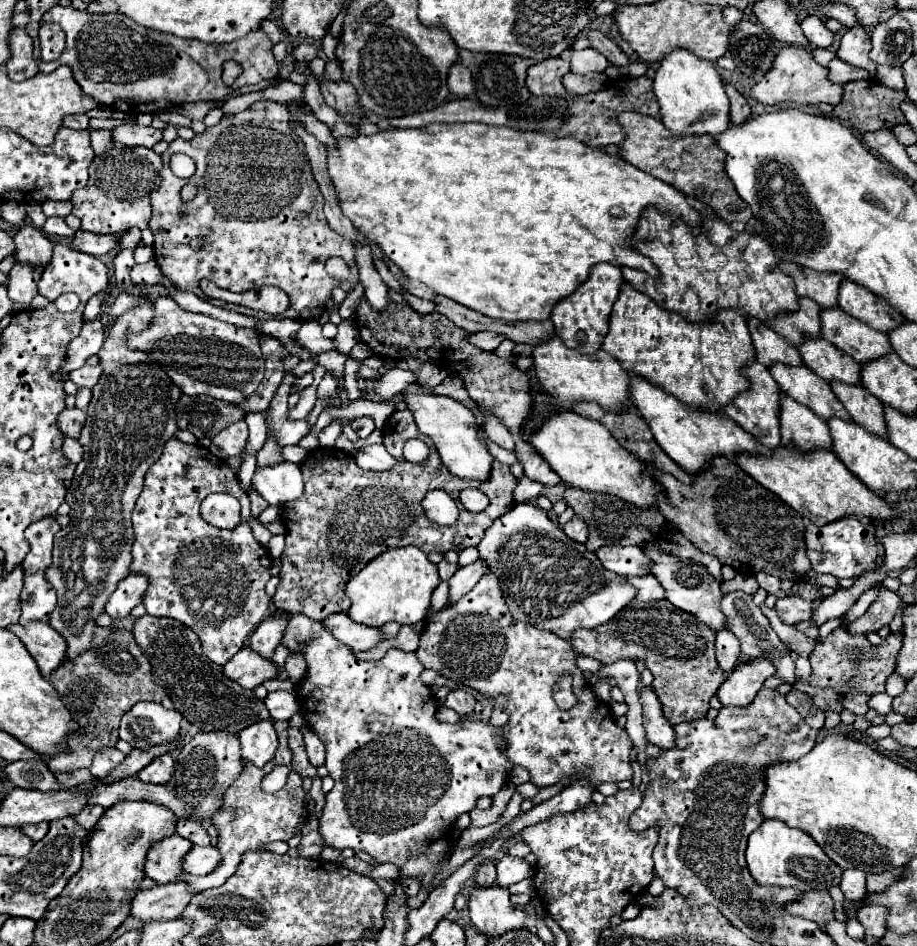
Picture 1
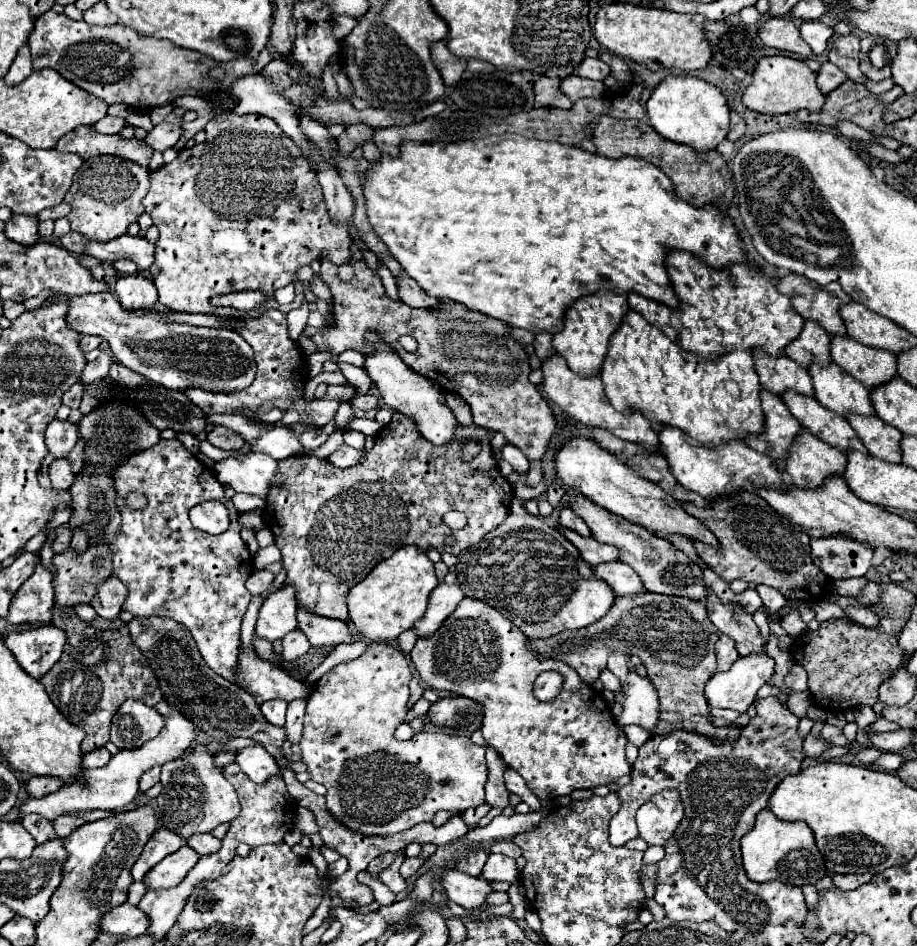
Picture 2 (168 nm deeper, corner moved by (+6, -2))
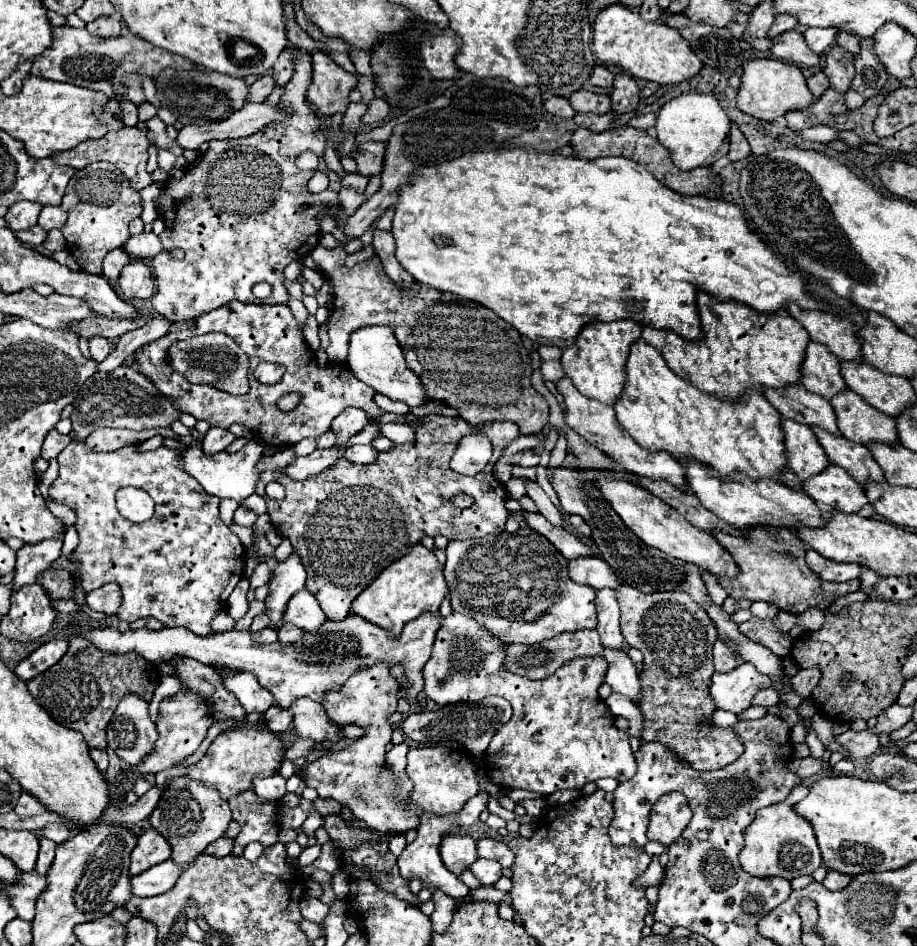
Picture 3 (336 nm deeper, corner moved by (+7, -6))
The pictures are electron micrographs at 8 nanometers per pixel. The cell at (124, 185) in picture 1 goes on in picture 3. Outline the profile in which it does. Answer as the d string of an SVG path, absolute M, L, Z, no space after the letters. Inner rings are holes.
M106 161L90 163L88 167L78 169L66 187L60 207L68 211L68 221L62 227L68 251L76 257L80 269L96 275L102 275L102 259L106 253L122 247L130 237L128 223L142 213L140 193L130 185L130 179Z

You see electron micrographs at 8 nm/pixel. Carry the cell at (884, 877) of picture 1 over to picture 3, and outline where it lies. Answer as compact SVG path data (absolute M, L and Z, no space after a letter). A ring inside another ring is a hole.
M828 871L826 879L824 879L824 887L830 889L830 891L842 891L844 887L848 887L852 881L850 875L844 875L844 873L838 873L838 871Z

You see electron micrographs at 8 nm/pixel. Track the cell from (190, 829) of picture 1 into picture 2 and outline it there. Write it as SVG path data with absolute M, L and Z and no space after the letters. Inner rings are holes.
M205 833L205 835L193 835L193 839L187 839L187 845L191 849L195 849L199 855L209 855L209 853L219 849L221 841L217 837L213 837L213 835Z

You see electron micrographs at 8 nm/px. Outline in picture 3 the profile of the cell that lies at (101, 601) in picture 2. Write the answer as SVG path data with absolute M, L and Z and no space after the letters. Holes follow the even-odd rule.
M118 583L102 585L100 589L90 591L90 595L86 593L86 605L90 609L102 611L106 615L116 615L120 603L122 603L122 591L120 591Z

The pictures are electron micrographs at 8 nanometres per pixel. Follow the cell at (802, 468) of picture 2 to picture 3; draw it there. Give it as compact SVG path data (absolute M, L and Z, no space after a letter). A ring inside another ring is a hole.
M830 463L822 473L804 479L802 491L818 505L824 503L844 513L858 513L868 503L862 485L836 463Z

